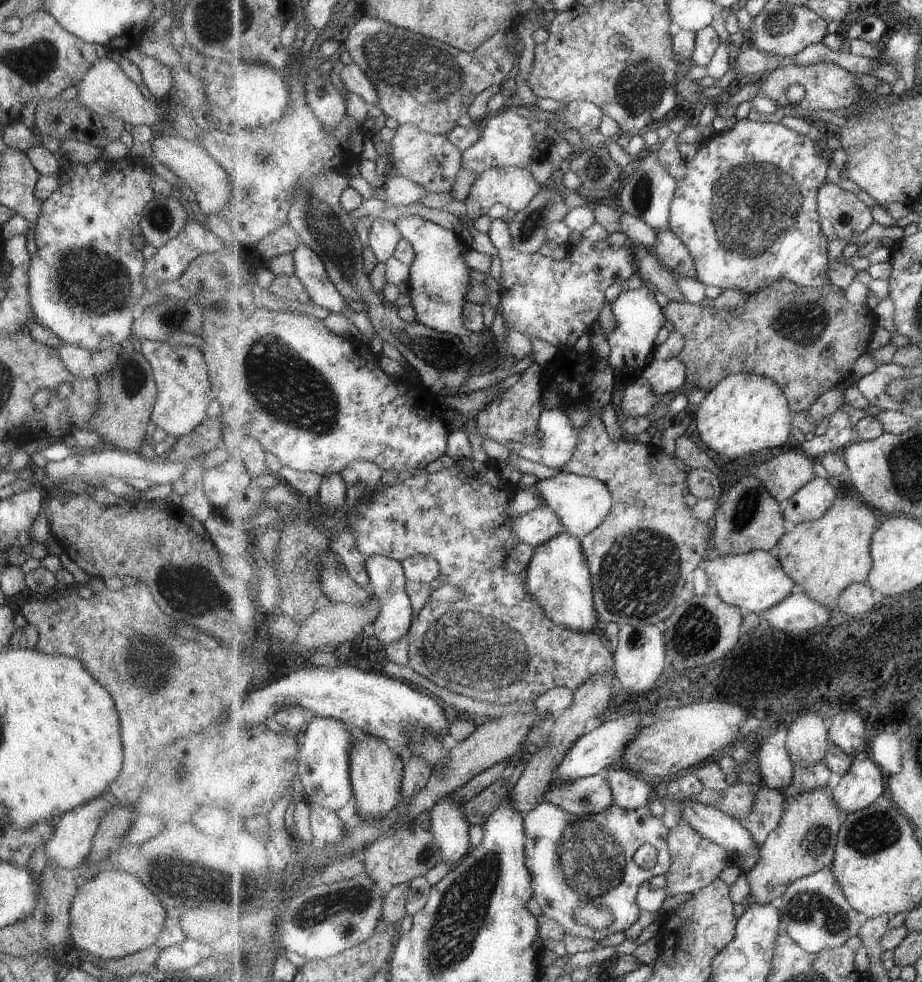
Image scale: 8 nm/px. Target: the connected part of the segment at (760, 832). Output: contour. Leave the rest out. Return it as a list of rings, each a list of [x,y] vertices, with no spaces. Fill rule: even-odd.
[[[763,785],[754,796],[752,811],[746,817],[738,819],[741,826],[749,830],[759,846],[763,846],[769,835],[782,823],[786,806],[791,797]]]

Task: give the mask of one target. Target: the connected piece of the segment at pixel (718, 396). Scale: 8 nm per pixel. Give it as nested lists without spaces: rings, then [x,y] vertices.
[[[756,373],[729,375],[699,405],[695,422],[700,439],[725,461],[743,463],[763,450],[783,448],[791,438],[793,411],[788,396],[771,378]]]

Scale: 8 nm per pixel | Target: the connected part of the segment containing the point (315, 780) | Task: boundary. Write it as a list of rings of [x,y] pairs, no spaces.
[[[312,717],[302,732],[304,743],[300,746],[298,768],[299,786],[303,800],[310,806],[319,804],[337,812],[339,808],[354,803],[351,780],[351,755],[356,743],[357,731],[352,731],[346,722],[333,717]]]

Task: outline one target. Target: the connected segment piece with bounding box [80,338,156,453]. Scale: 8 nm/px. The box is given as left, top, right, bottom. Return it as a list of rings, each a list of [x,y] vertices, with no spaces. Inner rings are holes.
[[[130,338],[125,344],[111,348],[118,356],[118,361],[111,373],[97,377],[97,408],[80,424],[80,428],[97,434],[102,443],[109,447],[135,453],[139,452],[139,446],[148,439],[145,426],[152,411],[156,388],[149,363],[141,353],[132,350],[133,341],[134,339]]]

